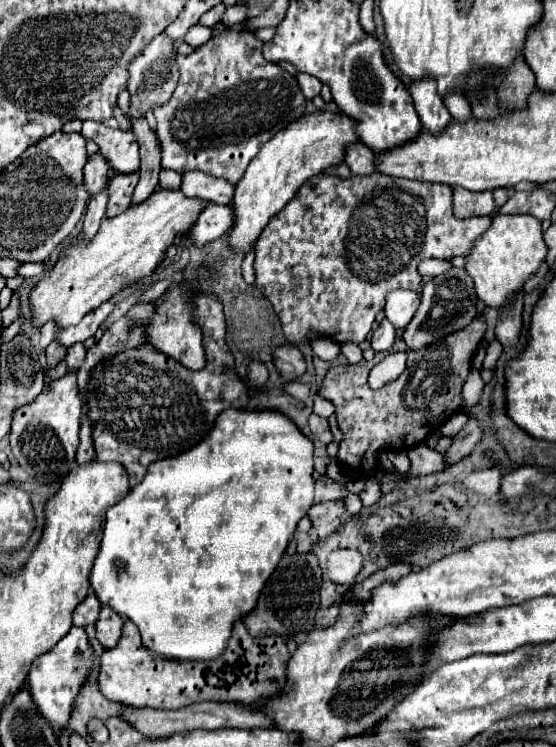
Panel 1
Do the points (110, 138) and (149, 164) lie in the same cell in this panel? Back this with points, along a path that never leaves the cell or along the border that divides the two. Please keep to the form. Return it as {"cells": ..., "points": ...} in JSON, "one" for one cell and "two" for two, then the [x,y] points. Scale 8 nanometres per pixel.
{"cells":"two","points":[[132,129],[133,132],[136,134],[136,139],[138,140],[140,146],[140,166],[138,172]]}

